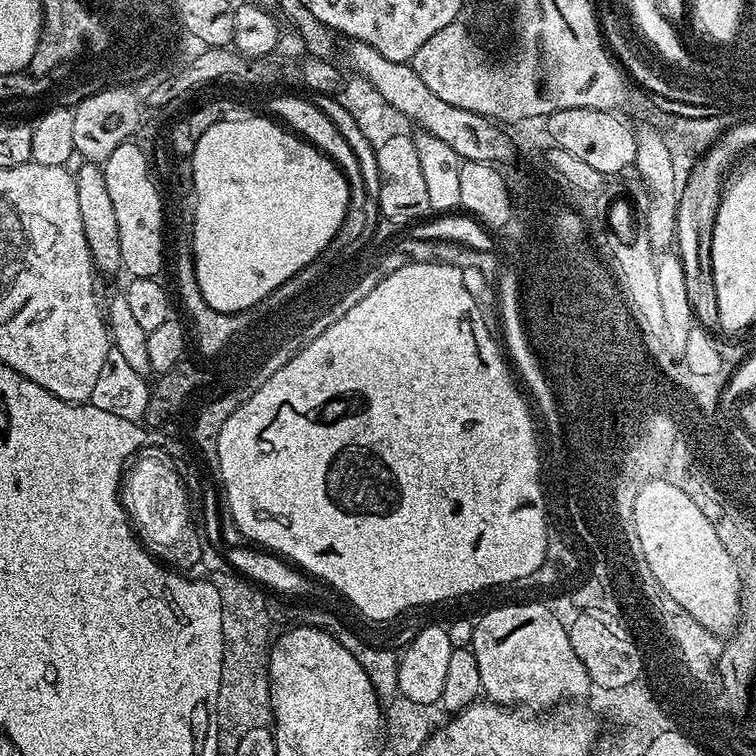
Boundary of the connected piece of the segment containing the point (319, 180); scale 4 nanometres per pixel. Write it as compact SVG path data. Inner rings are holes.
M247 120L246 126L221 126L221 128L210 129L208 136L203 136L200 140L200 153L196 155L196 173L200 195L196 198L192 255L196 257L196 274L198 286L202 290L202 298L206 298L206 302L219 312L242 312L252 308L260 300L266 299L275 288L282 286L320 256L334 239L336 232L342 226L344 215L348 213L348 183L344 180L343 171L337 168L336 163L328 159L319 148L293 134L279 123L266 126L264 120Z

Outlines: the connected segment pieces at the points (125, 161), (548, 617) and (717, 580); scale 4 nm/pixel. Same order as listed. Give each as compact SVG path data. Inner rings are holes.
M129 142L118 146L114 154L103 161L106 187L114 205L114 215L118 217L118 242L122 242L122 268L129 277L159 277L166 266L165 242L160 238L160 204L152 184L148 184L148 168L144 168L144 156L140 156L140 146Z
M544 602L504 604L501 608L490 609L481 620L475 621L471 650L474 658L478 658L478 674L482 678L483 695L494 704L548 710L553 706L567 705L569 702L580 702L587 694L588 688L593 687L591 678L586 674L586 666L582 666L578 654L574 654L574 646L570 646L570 638L562 622L558 622L554 615L550 614Z
M651 480L641 485L631 503L631 525L636 528L645 560L662 591L684 606L701 626L712 633L731 633L740 612L740 586L737 583L735 558L727 552L706 514L678 486L664 480Z

